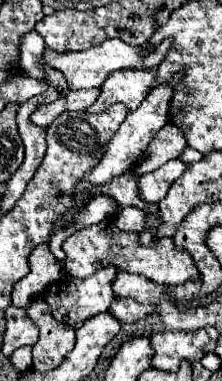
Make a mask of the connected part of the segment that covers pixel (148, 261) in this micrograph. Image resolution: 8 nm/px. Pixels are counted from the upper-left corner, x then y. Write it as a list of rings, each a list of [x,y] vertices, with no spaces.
[[[104,220],[100,224],[86,226],[74,232],[64,240],[62,250],[66,252],[64,270],[66,274],[76,278],[86,278],[106,264],[112,264],[130,274],[140,274],[156,284],[182,284],[198,276],[194,260],[186,254],[186,250],[178,250],[172,238],[156,238],[150,246],[142,246],[138,234],[118,230],[114,220]]]

